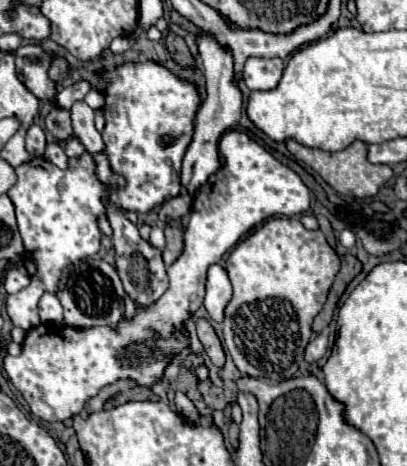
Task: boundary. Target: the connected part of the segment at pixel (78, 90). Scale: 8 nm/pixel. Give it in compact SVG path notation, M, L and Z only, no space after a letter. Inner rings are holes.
M83 80L83 82L75 82L75 84L67 86L67 88L63 88L61 92L57 92L57 96L55 96L55 106L61 108L61 110L69 110L71 104L77 102L77 100L83 100L89 90L91 90L89 82L85 82L85 80Z

